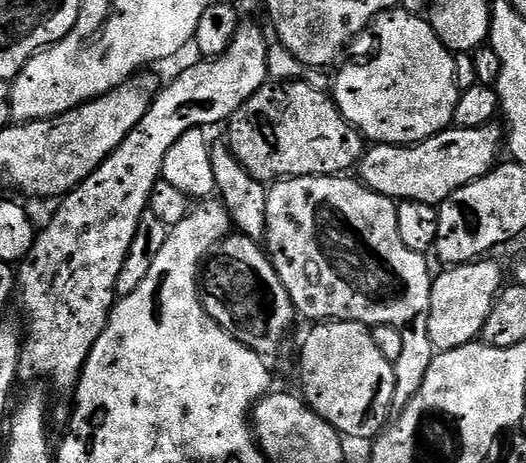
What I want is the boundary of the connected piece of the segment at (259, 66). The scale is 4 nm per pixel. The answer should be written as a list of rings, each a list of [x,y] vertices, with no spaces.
[[[240,25],[237,36],[233,38],[233,44],[219,58],[208,58],[199,61],[195,67],[189,68],[187,72],[181,72],[180,75],[174,76],[171,83],[164,85],[159,93],[151,100],[151,107],[145,112],[145,116],[137,124],[137,128],[133,128],[133,132],[129,132],[129,136],[125,136],[125,140],[115,151],[105,159],[85,181],[76,186],[62,199],[63,202],[55,210],[55,215],[47,222],[47,227],[40,229],[35,235],[35,243],[29,252],[29,256],[18,263],[17,266],[17,302],[23,305],[23,310],[27,313],[27,318],[31,321],[31,327],[25,330],[23,339],[23,351],[19,357],[19,378],[22,381],[31,382],[34,378],[48,378],[53,385],[59,390],[74,391],[79,384],[79,378],[83,375],[83,369],[87,363],[89,352],[93,348],[93,344],[97,344],[97,340],[101,336],[101,332],[105,332],[107,327],[107,317],[111,314],[111,307],[117,301],[115,289],[117,288],[117,276],[121,276],[121,268],[125,264],[125,256],[129,256],[129,248],[133,244],[133,236],[137,236],[137,224],[141,224],[141,216],[148,213],[151,205],[151,193],[153,188],[163,177],[163,165],[165,164],[165,156],[169,152],[169,148],[173,148],[173,144],[177,144],[177,140],[181,140],[181,136],[185,136],[185,132],[190,130],[203,130],[207,126],[215,126],[226,123],[239,109],[246,104],[252,96],[258,92],[261,87],[268,85],[267,78],[267,42],[261,36],[259,30],[255,26]]]

